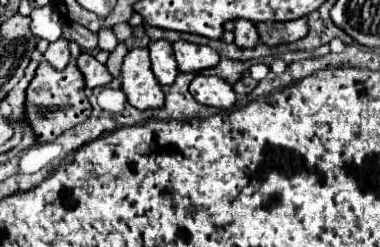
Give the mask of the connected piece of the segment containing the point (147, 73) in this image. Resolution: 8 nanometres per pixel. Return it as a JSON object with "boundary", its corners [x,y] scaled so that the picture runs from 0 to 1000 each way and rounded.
{"boundary":[[[389,198],[337,206],[321,263],[321,368],[337,417],[368,449],[432,433],[432,368],[395,279]]]}

